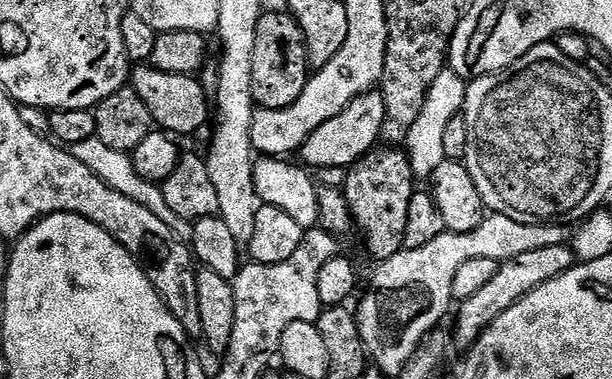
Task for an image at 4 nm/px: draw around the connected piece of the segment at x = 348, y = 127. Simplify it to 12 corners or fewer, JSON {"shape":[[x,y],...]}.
{"shape":[[382,90],[359,95],[302,145],[308,168],[346,167],[380,142]]}

